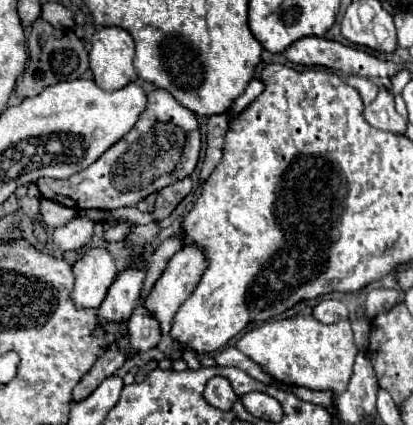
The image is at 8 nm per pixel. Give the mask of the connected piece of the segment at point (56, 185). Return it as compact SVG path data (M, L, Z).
M153 90L147 94L147 98L147 110L125 138L109 148L89 168L69 176L67 180L41 178L37 182L39 192L47 200L67 208L111 210L121 206L135 206L139 200L159 192L163 186L189 176L195 170L201 152L201 134L195 114L181 106L167 90Z

